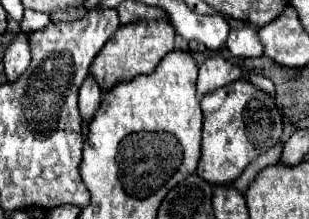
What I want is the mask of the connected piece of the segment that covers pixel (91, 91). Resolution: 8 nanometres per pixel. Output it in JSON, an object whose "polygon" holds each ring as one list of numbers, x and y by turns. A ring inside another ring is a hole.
{"polygon":[[87,76,79,90,79,110,81,110,83,120,93,118,93,114,99,108,99,102,101,102,101,88,93,76]]}

